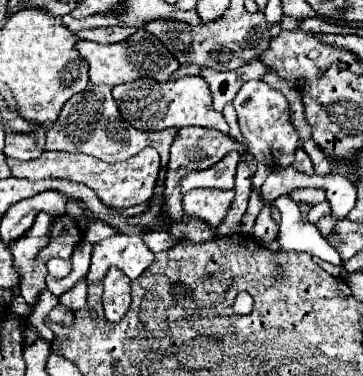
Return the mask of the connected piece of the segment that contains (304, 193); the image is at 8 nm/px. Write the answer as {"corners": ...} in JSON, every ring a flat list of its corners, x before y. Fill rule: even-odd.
{"corners":[[297,188,291,192,291,198,297,203,307,203,310,205,326,201,326,192,323,188]]}

